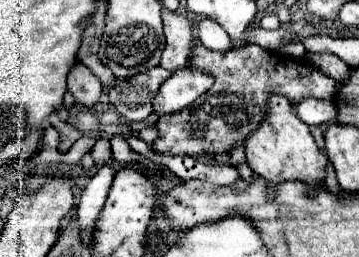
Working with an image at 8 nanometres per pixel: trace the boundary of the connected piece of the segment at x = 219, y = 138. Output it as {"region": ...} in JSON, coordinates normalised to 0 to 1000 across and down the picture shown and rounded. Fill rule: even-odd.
{"region":[[[549,171],[532,202],[532,257],[571,272],[599,296],[599,327],[577,350],[532,420],[510,436],[482,436],[476,451],[443,451],[437,498],[443,529],[426,553],[426,584],[448,599],[621,599],[655,560],[677,560],[682,537],[727,482],[738,451],[738,405],[749,374],[794,366],[805,397],[827,405],[850,381],[928,389],[939,319],[889,272],[877,272],[855,233],[777,241],[772,218],[733,195],[716,171],[682,171],[638,202],[593,202],[565,171]]]}

